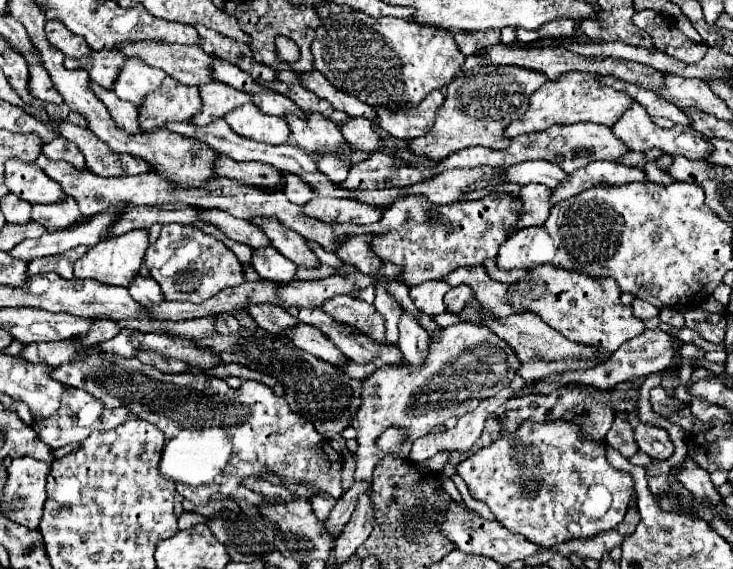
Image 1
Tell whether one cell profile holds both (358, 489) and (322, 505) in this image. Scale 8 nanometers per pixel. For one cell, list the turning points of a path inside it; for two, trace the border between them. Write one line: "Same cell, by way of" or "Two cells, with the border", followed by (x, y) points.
Two cells, with the border (324, 522), (327, 522), (328, 518), (330, 518), (330, 514), (333, 510), (334, 504), (336, 504), (336, 500)

